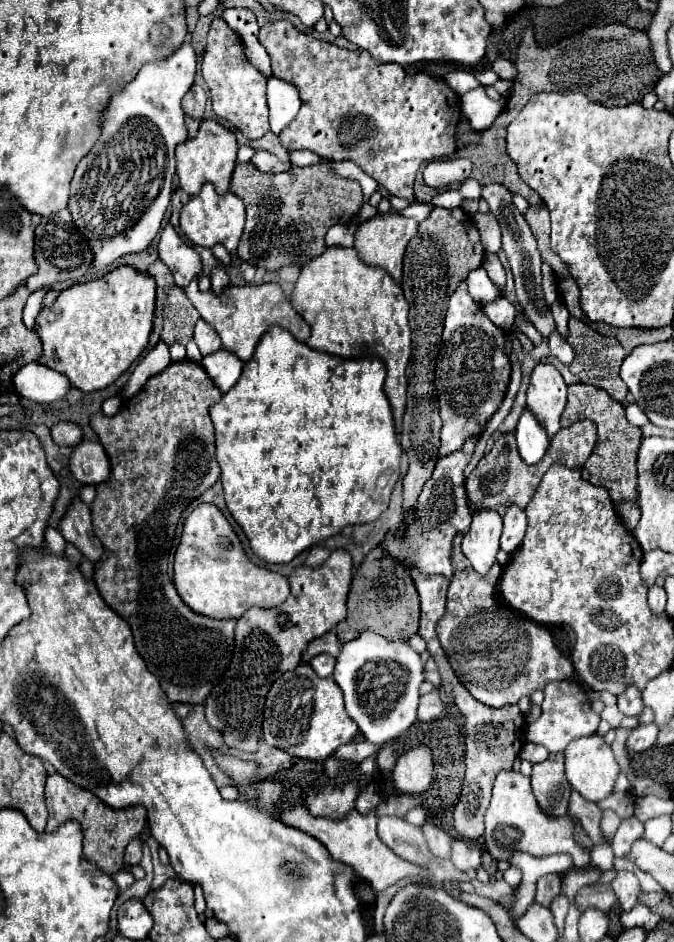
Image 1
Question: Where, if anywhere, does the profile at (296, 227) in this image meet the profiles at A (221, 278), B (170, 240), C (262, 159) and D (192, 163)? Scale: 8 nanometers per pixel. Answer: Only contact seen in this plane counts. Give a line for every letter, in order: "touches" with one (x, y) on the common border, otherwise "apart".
A: apart
B: apart
C: touches (269, 172)
D: touches (231, 177)

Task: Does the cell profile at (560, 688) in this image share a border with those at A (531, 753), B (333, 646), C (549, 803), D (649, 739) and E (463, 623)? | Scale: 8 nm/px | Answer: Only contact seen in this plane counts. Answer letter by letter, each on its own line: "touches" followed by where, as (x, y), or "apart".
A: touches (539, 744)
B: apart
C: touches (556, 752)
D: apart
E: touches (557, 680)

